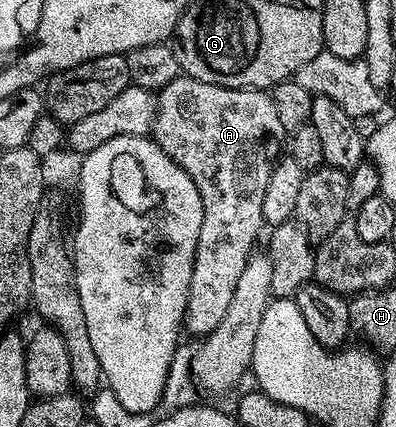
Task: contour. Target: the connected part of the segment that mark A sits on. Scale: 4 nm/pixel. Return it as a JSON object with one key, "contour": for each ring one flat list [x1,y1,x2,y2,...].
{"contour":[[175,76,172,84,168,84,163,90,157,91,156,97,158,100,158,111,154,117,152,137,157,142,158,147,171,160,176,164,180,164,180,168,184,168,184,172,188,172,188,176,192,176,192,180,200,192,200,200,204,204,204,220,200,224,200,240,196,244,196,256,194,257,194,267,192,268,192,284,188,288,188,304,186,305,184,326,187,331,190,329,192,333,198,334,197,336,205,336,213,332,216,324,220,324,220,320,224,320,224,312,228,312,228,304,232,300,232,292,236,292,236,280,240,280,240,272,244,272,244,264,255,249,254,241,257,240,258,233,264,230,262,220,264,191,268,188,268,176,272,174,274,163,278,161,283,153,284,131,280,124,280,116,276,116,276,104,273,97,264,90,229,90,216,84,204,84,204,80]]}

